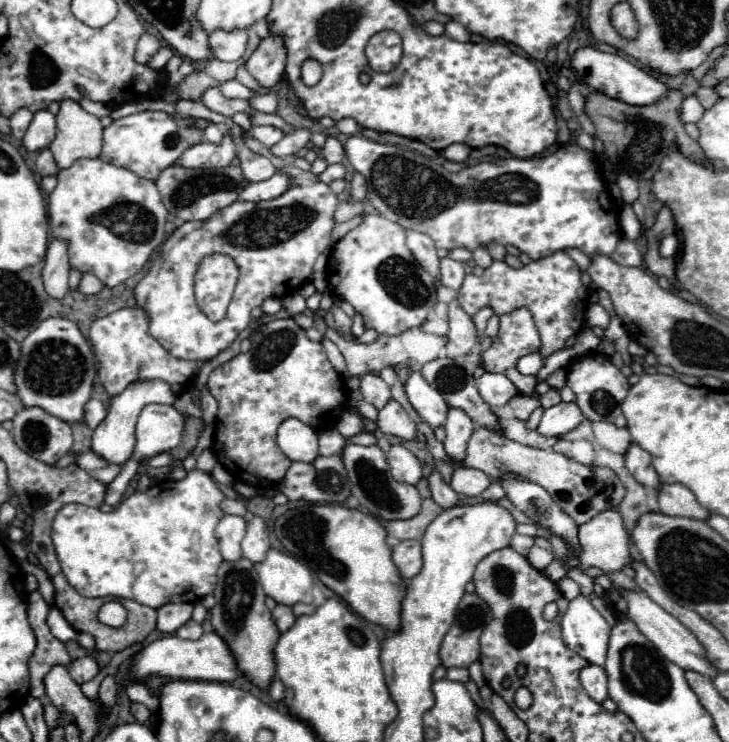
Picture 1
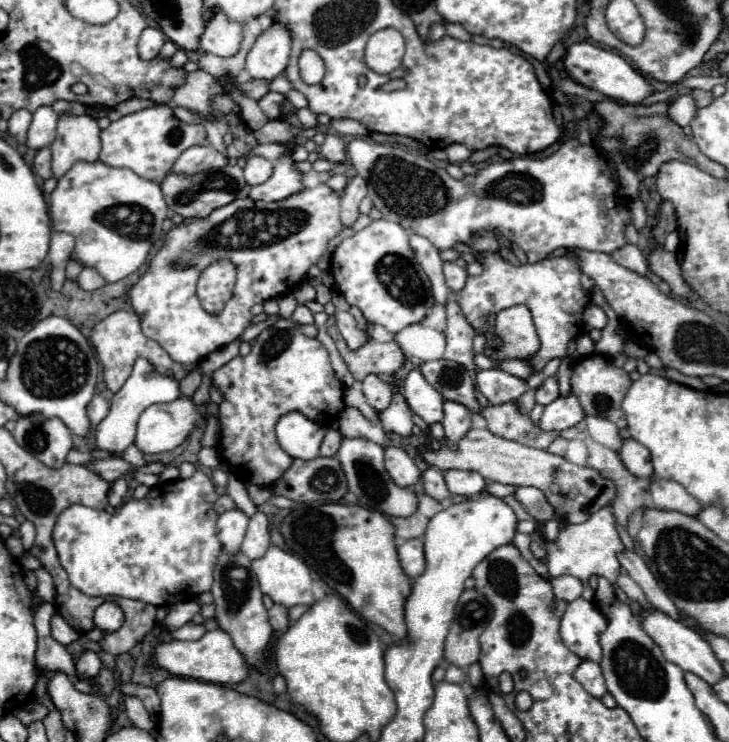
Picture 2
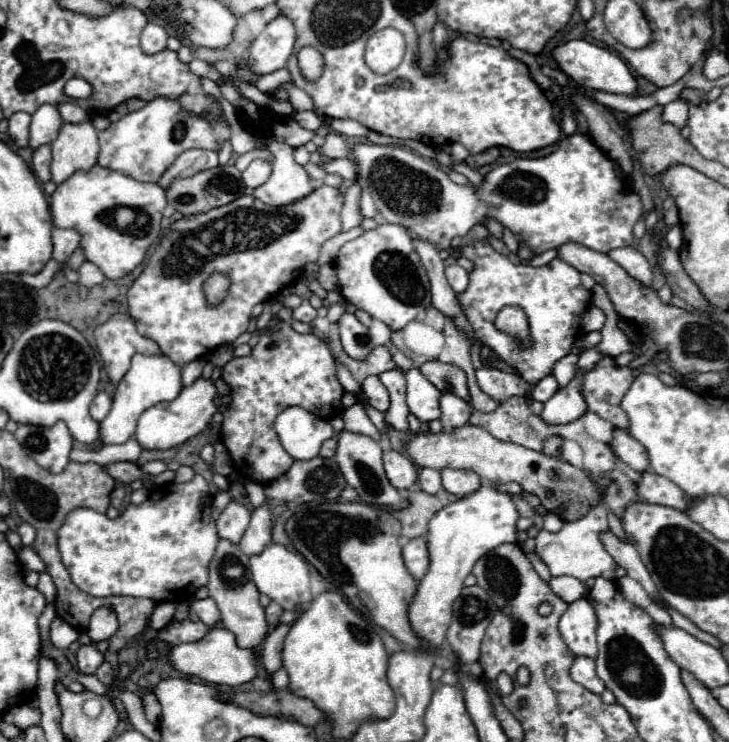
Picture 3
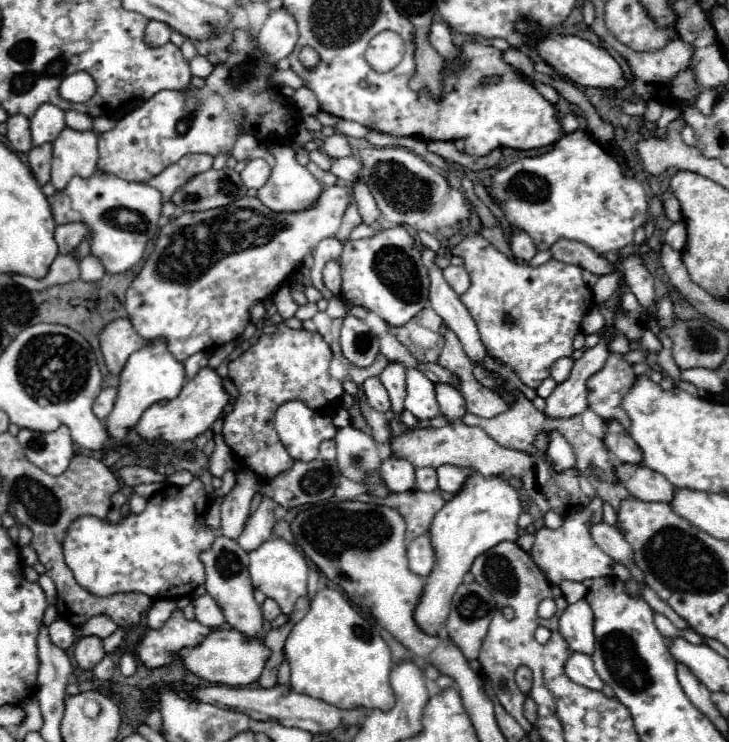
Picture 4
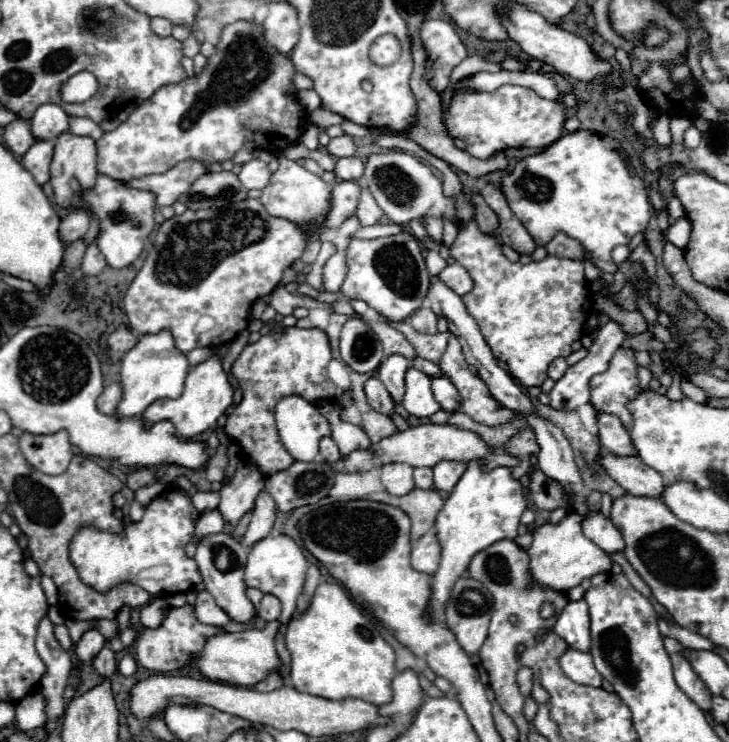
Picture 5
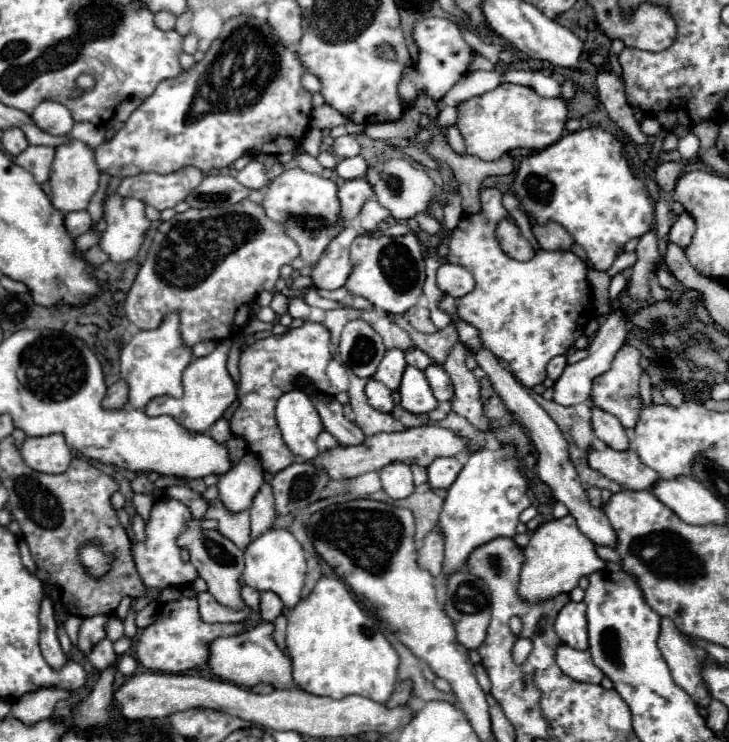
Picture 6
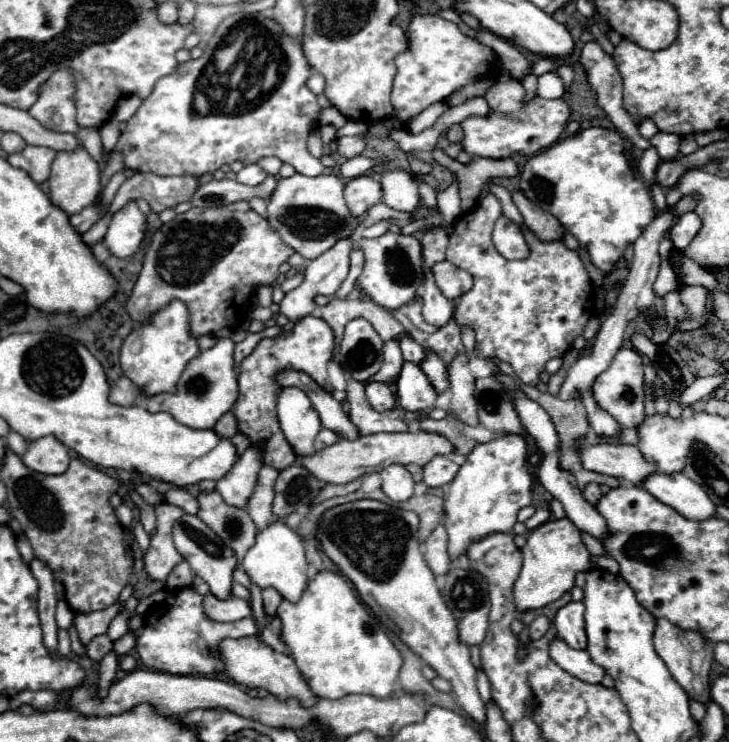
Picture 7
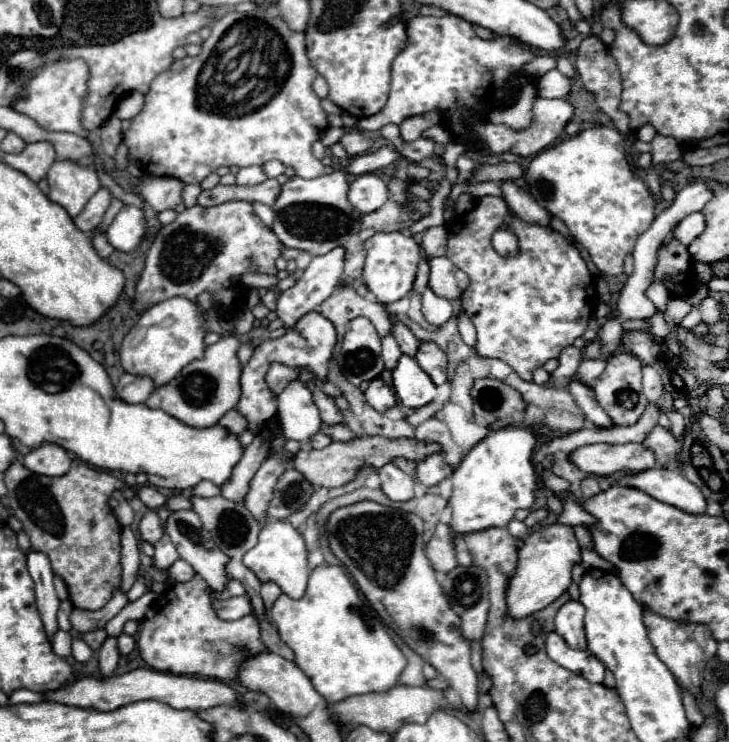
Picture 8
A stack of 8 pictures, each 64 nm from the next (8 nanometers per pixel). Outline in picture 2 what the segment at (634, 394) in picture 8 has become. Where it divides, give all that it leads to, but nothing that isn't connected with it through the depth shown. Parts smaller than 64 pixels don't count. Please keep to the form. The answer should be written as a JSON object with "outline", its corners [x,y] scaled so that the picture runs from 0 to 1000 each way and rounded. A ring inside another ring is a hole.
{"outline":[[[815,477],[815,480],[804,482],[804,485],[790,488],[787,504],[785,504],[785,526],[793,534],[801,555],[812,558],[812,561],[831,563],[831,566],[842,569],[848,577],[859,577],[859,561],[856,561],[853,550],[850,550],[850,542],[859,534],[864,518],[867,518],[864,504],[856,496],[842,493],[837,488],[837,482],[831,482],[826,477]]]}

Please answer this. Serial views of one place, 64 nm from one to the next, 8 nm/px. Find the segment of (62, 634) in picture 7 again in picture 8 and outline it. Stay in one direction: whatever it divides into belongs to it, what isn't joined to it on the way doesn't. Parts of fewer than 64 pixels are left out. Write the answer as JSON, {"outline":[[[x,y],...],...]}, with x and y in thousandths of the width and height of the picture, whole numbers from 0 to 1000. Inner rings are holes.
{"outline":[[[80,849],[74,854],[74,860],[71,860],[71,876],[74,876],[74,881],[91,887],[99,879],[96,871],[99,871],[99,857],[93,852],[88,852],[88,849]]]}

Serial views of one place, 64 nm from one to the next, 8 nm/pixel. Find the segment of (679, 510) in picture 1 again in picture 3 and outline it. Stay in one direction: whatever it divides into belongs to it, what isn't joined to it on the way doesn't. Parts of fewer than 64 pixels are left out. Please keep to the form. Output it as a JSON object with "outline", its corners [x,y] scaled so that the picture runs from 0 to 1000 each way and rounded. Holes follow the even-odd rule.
{"outline":[[[892,633],[881,636],[881,644],[872,652],[872,663],[875,663],[875,671],[883,677],[922,682],[927,687],[941,687],[947,677],[947,671],[925,650]]]}

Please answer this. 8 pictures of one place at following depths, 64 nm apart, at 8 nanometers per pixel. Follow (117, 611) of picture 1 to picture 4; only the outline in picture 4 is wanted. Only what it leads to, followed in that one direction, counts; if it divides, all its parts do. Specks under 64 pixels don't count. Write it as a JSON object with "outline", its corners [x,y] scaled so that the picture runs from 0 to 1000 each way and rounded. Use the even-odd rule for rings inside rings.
{"outline":[[[129,830],[126,836],[121,836],[118,841],[104,846],[104,857],[115,860],[115,857],[148,857],[148,852],[154,854],[159,849],[159,841],[154,836],[148,836],[145,830]]]}

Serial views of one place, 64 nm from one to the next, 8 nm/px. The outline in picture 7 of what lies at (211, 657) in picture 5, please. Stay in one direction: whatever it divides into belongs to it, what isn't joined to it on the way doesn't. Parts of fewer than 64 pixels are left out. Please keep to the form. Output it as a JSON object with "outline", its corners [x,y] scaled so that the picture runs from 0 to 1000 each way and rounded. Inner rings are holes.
{"outline":[[[354,857],[329,860],[329,863],[316,863],[313,860],[302,868],[302,881],[310,892],[310,908],[316,908],[316,914],[321,914],[321,919],[326,919],[337,927],[362,927],[373,938],[379,938],[381,943],[403,941],[412,949],[417,949],[417,954],[428,954],[428,949],[433,949],[433,943],[436,943],[436,938],[425,930],[422,919],[417,916],[417,911],[406,900],[403,889],[392,881],[376,879]]]}

